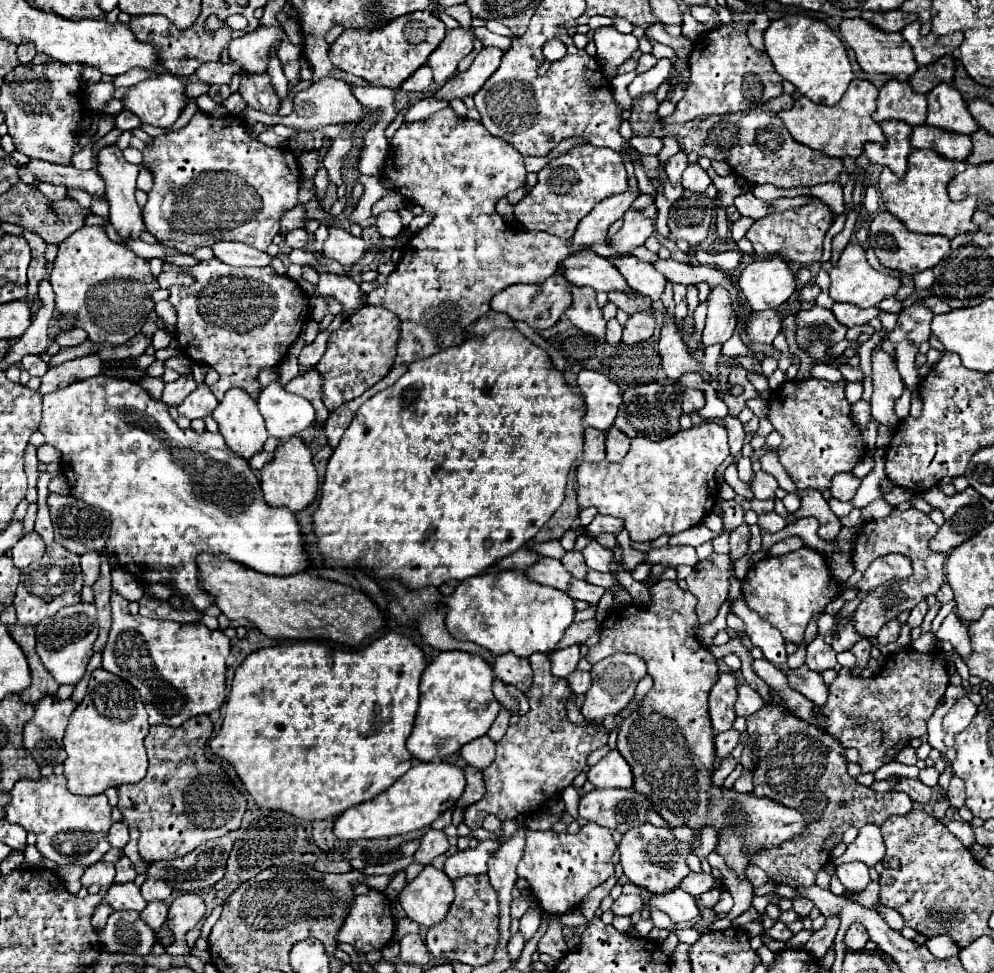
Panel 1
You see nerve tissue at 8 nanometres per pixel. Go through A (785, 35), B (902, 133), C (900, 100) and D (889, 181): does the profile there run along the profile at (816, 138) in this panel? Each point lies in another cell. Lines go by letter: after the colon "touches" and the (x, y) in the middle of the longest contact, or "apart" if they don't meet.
A: touches (826, 104)
B: touches (876, 142)
C: touches (875, 109)
D: apart

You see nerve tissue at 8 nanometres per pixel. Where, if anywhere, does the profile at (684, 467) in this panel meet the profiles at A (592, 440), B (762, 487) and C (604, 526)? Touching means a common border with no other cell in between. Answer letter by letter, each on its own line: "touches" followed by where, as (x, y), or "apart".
A: touches (592, 461)
B: apart
C: touches (615, 516)

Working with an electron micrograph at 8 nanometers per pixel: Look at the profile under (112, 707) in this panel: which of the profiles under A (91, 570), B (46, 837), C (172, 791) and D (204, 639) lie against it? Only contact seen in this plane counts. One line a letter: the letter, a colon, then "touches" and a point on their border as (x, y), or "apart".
A: apart
B: touches (78, 794)
C: touches (146, 759)
D: touches (134, 687)

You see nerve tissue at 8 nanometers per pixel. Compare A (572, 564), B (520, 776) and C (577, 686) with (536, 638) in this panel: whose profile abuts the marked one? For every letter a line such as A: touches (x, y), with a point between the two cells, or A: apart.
A: apart
B: touches (538, 652)
C: apart

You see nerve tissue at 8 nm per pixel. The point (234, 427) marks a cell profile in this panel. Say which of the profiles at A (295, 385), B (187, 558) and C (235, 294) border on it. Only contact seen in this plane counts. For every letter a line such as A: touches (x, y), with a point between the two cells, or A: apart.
A: apart
B: touches (230, 450)
C: touches (240, 389)

